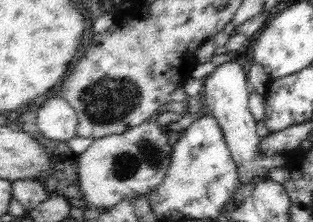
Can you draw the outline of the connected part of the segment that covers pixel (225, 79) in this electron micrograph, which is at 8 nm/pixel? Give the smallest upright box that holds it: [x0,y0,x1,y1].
[202,61,289,182]

